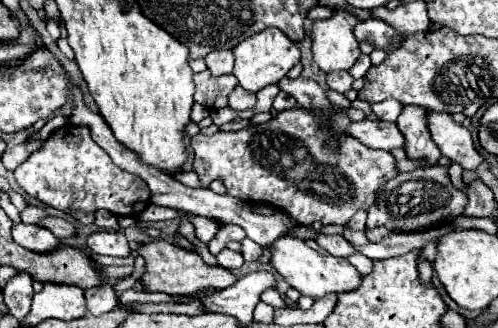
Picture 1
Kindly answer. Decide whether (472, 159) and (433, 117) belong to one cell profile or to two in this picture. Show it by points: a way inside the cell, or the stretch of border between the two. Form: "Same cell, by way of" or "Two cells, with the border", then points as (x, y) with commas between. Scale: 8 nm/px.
Same cell, by way of (459, 137)

